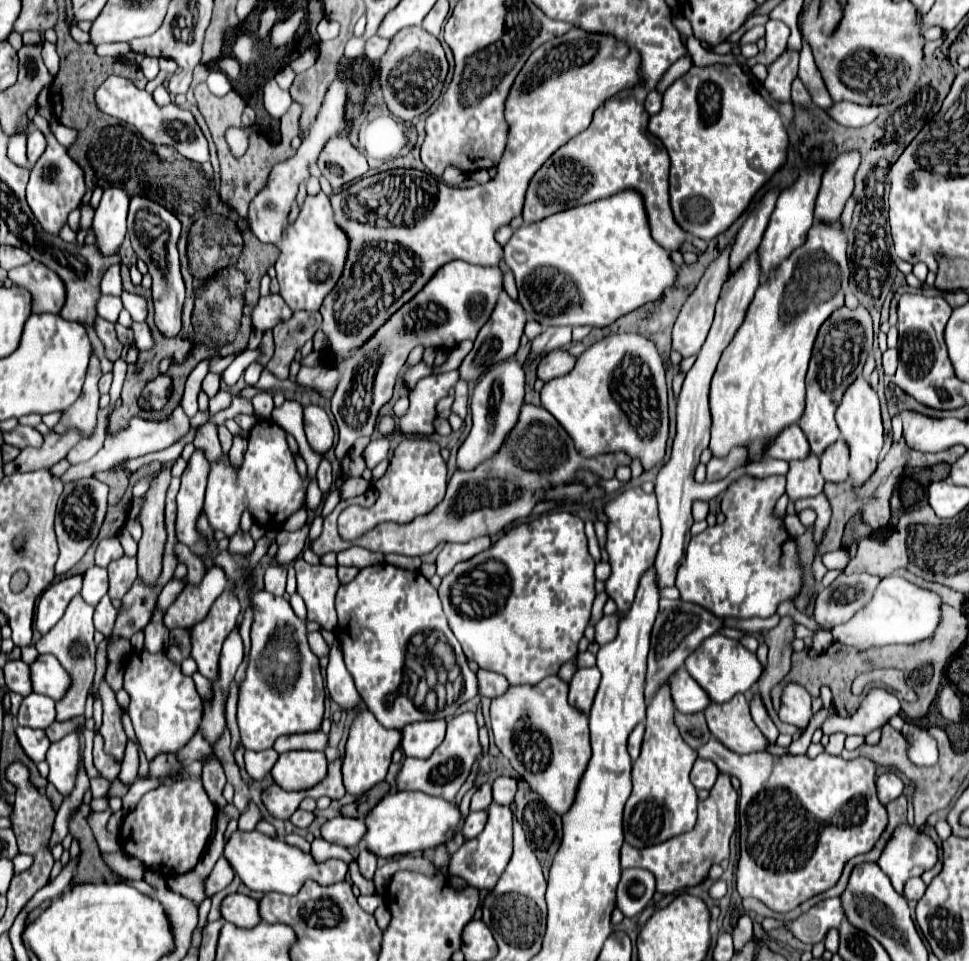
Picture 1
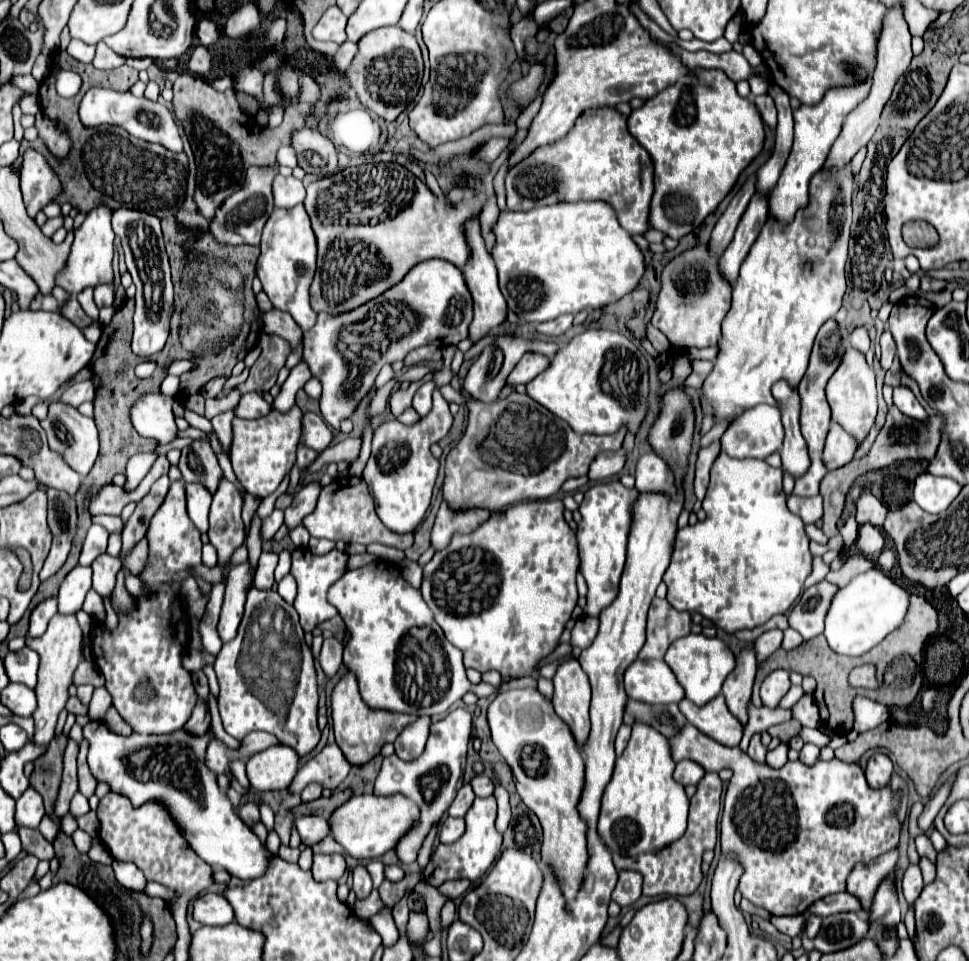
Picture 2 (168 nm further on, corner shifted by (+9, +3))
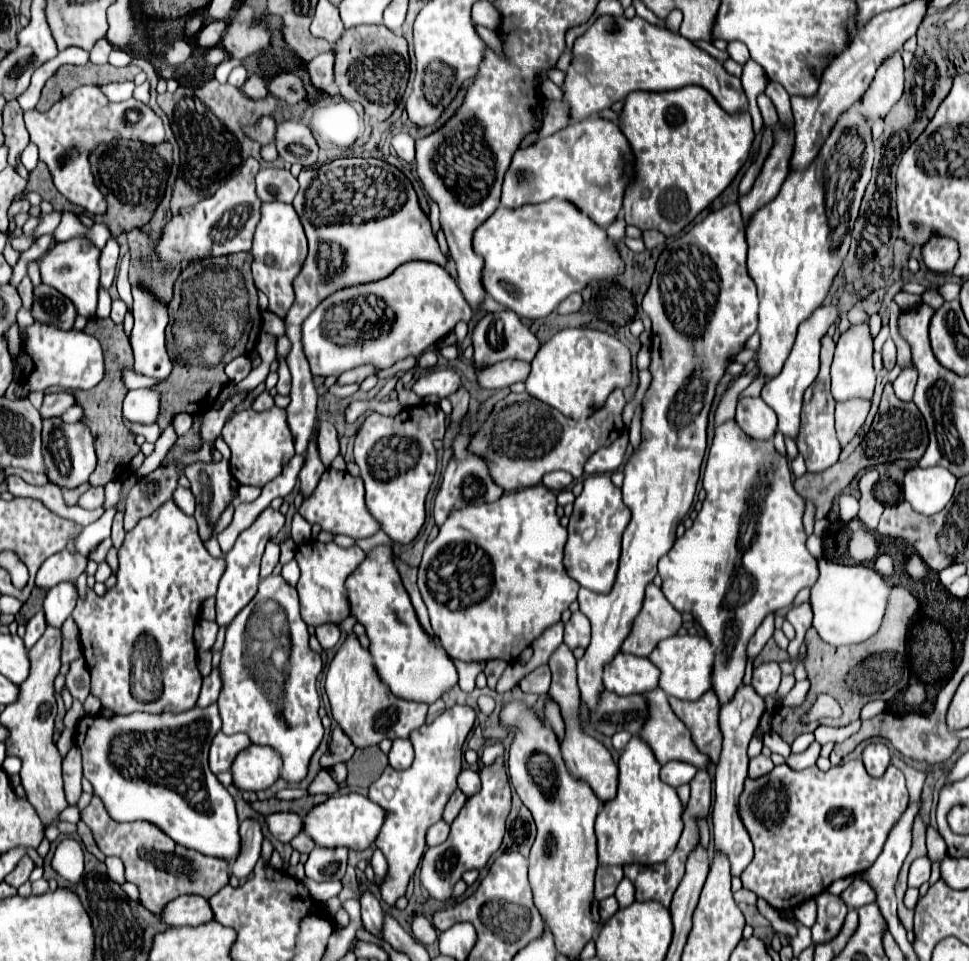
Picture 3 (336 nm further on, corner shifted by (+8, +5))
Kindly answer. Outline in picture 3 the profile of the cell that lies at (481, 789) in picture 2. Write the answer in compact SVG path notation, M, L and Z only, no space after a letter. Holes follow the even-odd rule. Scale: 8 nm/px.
M463 769L457 777L457 787L467 795L471 797L473 793L477 793L477 789L481 787L481 779L477 777L477 771L473 769Z

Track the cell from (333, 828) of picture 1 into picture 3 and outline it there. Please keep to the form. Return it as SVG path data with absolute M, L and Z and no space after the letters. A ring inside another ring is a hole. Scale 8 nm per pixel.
M273 813L265 817L265 823L269 833L281 843L289 843L301 831L301 817L295 813Z

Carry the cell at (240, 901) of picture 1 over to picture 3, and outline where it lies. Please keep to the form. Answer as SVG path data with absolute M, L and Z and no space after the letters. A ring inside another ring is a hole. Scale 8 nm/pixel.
M181 895L167 903L161 911L161 921L167 927L195 927L213 921L213 913L209 913L209 903L197 895Z

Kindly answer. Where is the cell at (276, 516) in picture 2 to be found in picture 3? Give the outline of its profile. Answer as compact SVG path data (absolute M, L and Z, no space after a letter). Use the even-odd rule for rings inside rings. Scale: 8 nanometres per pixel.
M267 507L255 519L255 523L237 537L235 545L225 553L225 573L221 575L219 589L217 589L217 623L219 625L229 625L229 621L233 621L233 617L255 597L257 585L261 579L259 577L261 553L265 549L265 543L273 539L281 531L283 525L285 525L285 515L281 515L281 511Z

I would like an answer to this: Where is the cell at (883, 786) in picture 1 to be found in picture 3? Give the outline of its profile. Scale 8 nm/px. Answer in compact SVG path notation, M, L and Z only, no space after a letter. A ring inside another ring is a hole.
M869 743L865 749L863 749L863 763L865 763L865 769L869 775L873 777L881 777L885 773L885 769L889 767L889 761L891 755L889 755L889 749L887 745L883 743Z

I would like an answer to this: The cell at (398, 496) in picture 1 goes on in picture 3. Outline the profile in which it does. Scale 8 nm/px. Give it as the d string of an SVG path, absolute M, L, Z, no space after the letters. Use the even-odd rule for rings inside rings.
M419 403L415 407L403 409L395 417L371 413L355 437L353 455L355 455L355 463L361 467L361 479L365 481L367 511L375 517L375 521L389 535L389 539L399 545L411 543L419 535L425 523L425 497L429 493L429 487L437 471L437 453L433 441L443 439L443 435L445 435L445 413L441 411L441 407Z

